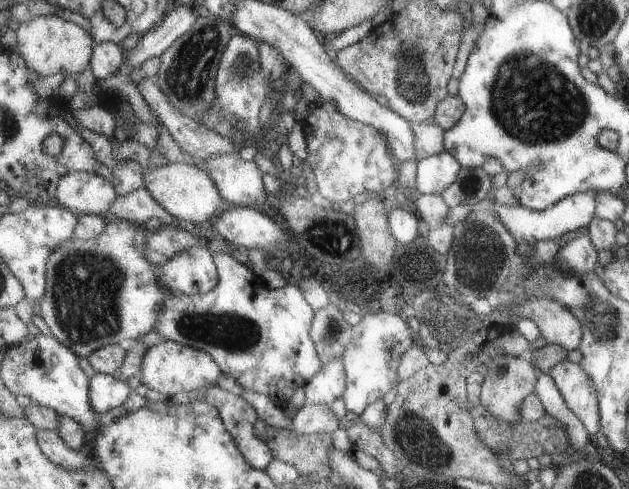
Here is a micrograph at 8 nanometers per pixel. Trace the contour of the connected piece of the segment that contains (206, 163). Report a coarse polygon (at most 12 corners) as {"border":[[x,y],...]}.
{"border":[[231,153],[201,161],[231,206],[260,209],[264,173]]}

